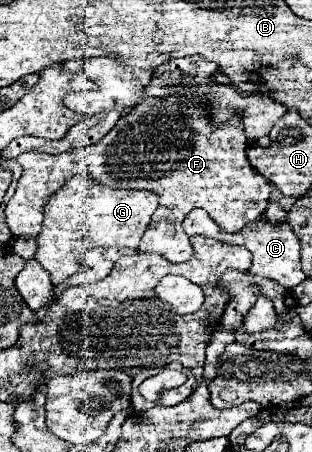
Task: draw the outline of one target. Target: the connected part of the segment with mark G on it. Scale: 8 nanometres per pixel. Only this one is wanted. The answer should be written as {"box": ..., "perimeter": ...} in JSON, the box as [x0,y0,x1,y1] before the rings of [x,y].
{"box":[34,172,158,286],"perimeter":[[[80,172],[78,176],[72,176],[46,202],[42,232],[38,236],[38,250],[34,258],[49,273],[51,282],[55,286],[59,285],[78,272],[76,268],[80,264],[80,258],[88,248],[96,246],[138,248],[140,238],[146,232],[146,226],[152,220],[156,208],[158,196],[154,196],[148,190],[100,186],[88,172]]]}

